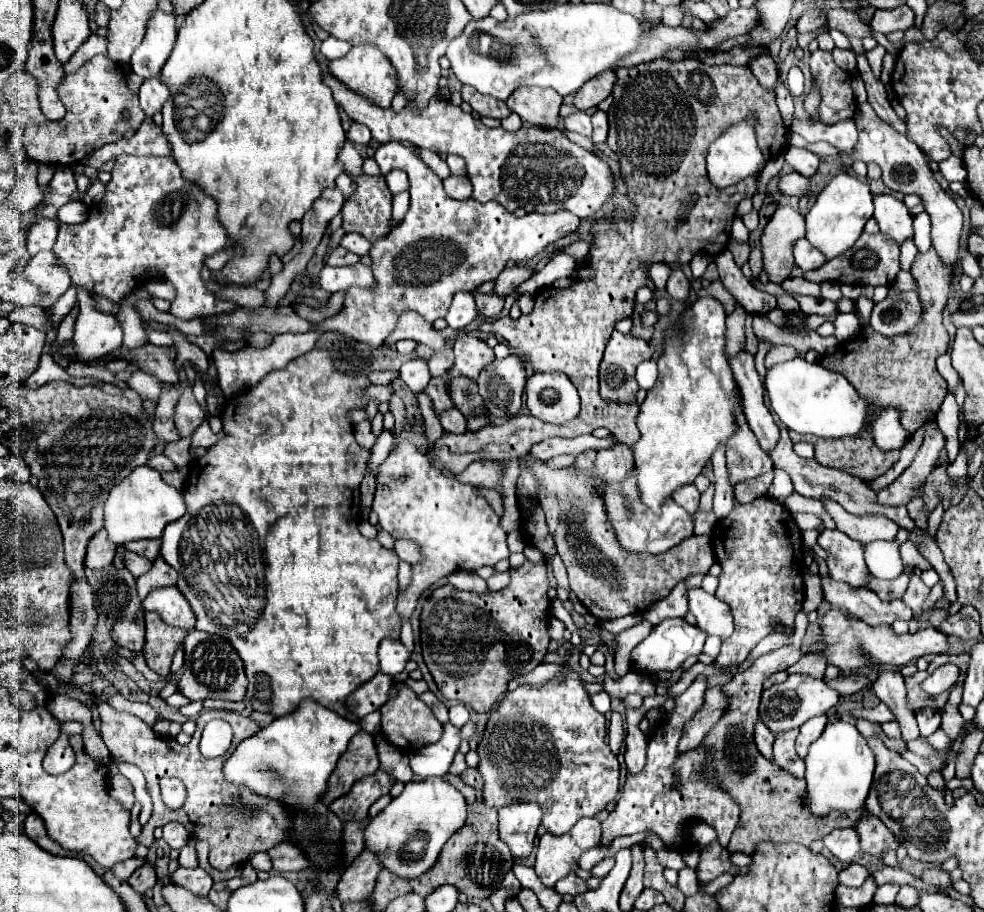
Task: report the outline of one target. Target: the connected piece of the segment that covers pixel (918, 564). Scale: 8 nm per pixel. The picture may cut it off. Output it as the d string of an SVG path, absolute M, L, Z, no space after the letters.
M904 542L900 546L900 554L902 554L902 560L904 560L904 567L920 568L923 571L932 568L932 564L928 564L924 560L924 556L916 550L916 546L912 542Z

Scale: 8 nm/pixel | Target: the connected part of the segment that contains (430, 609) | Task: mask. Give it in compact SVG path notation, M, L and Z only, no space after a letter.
M526 560L520 568L510 568L510 584L498 592L468 592L468 602L451 598L450 584L436 588L432 598L436 602L426 602L420 614L422 624L422 656L434 676L434 682L446 700L462 702L476 712L492 710L494 702L506 692L508 682L522 674L532 672L544 658L548 648L548 622L550 622L550 598L548 598L548 578L544 562Z

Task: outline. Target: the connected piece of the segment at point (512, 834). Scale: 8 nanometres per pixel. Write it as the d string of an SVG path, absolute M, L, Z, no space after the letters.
M512 804L498 810L498 832L516 860L526 860L534 848L536 828L542 820L538 804Z

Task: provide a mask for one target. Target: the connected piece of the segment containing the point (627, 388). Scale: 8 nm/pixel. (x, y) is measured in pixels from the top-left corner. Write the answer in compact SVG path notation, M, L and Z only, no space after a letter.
M614 330L600 362L600 396L608 402L636 402L636 366L654 354L644 338Z

